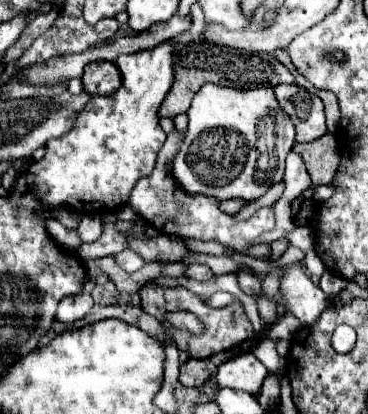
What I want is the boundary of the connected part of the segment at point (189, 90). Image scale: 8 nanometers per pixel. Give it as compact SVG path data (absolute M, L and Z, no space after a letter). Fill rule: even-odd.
M184 34L182 40L178 40L178 46L174 48L174 84L164 98L158 114L164 118L174 118L176 114L186 114L190 108L190 102L196 94L196 90L208 82L228 88L256 88L256 86L278 86L278 84L294 84L296 78L290 74L290 70L280 64L272 54L258 52L248 54L242 50L230 50L226 46L210 46L208 42L194 42L188 38L190 34Z

